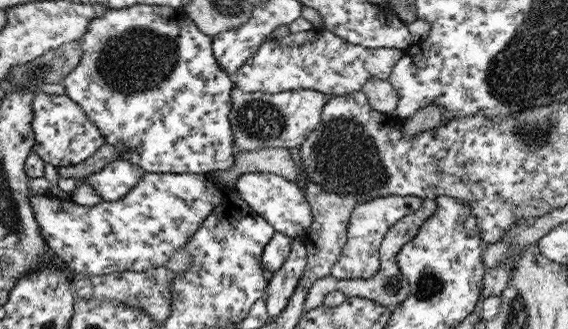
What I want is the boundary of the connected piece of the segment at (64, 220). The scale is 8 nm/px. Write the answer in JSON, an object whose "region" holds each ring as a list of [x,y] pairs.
{"region":[[[146,173],[142,176],[142,180],[136,184],[122,199],[112,202],[100,202],[98,205],[88,207],[87,205],[78,205],[70,200],[60,199],[58,196],[52,195],[52,193],[46,193],[42,195],[36,195],[31,193],[29,197],[30,205],[32,206],[36,221],[41,228],[41,234],[45,239],[45,242],[49,245],[51,255],[54,255],[58,261],[66,264],[71,270],[74,270],[77,274],[88,275],[108,275],[113,271],[146,271],[150,268],[157,268],[165,266],[168,260],[174,255],[175,251],[178,251],[180,247],[185,247],[188,240],[192,237],[193,233],[204,223],[204,220],[209,217],[212,210],[221,202],[223,195],[218,187],[213,183],[211,177],[198,174],[179,174],[179,173]]]}

